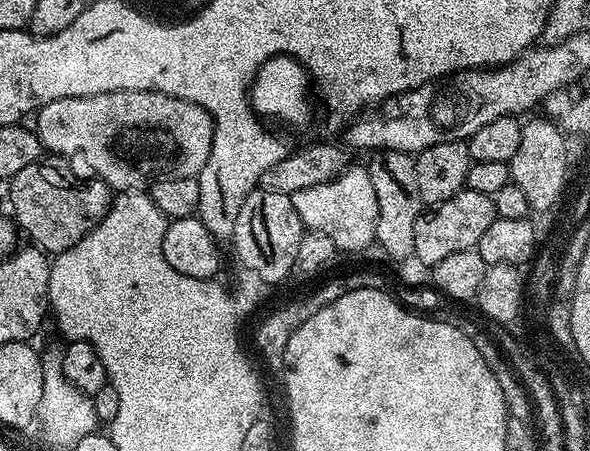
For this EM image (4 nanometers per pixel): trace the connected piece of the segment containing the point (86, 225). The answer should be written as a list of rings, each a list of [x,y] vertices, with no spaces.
[[[44,163],[26,166],[26,170],[18,170],[18,174],[12,177],[12,189],[8,192],[12,199],[11,215],[19,231],[23,235],[25,232],[35,247],[48,254],[59,254],[70,250],[85,234],[100,225],[114,203],[114,192],[101,180],[77,178],[63,167],[55,168]]]

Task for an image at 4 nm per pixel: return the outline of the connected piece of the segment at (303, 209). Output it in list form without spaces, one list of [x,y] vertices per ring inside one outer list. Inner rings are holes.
[[[349,167],[322,186],[310,186],[292,195],[294,210],[309,232],[327,234],[341,253],[360,252],[376,244],[378,226],[378,197],[374,194],[374,182],[370,182],[363,167]]]

